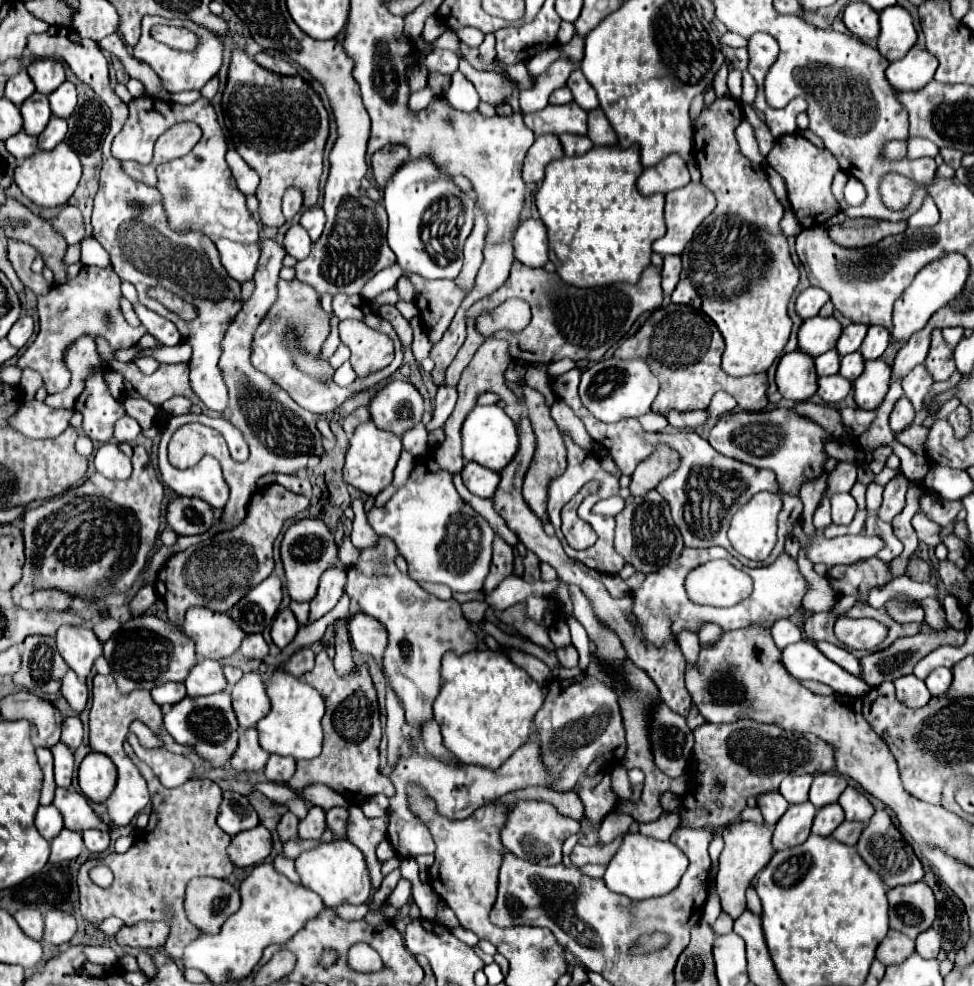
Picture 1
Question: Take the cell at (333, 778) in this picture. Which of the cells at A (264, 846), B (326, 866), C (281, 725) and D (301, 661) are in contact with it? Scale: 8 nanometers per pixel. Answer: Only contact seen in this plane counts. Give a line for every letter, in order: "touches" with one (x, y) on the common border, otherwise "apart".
A: apart
B: apart
C: touches (321, 720)
D: touches (312, 667)

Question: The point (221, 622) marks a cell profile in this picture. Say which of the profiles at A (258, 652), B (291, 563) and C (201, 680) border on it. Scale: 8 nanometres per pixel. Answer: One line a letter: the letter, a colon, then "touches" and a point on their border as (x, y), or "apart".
A: touches (240, 643)
B: apart
C: touches (211, 658)

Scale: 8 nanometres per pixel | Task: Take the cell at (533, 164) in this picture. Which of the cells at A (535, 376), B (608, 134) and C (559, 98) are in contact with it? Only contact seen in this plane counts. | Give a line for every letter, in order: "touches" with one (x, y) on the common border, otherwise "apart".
A: apart
B: apart
C: apart

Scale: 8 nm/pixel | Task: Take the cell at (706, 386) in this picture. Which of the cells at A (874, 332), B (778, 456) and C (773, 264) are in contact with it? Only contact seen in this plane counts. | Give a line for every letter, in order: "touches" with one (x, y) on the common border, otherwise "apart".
A: apart
B: touches (753, 411)
C: touches (704, 314)

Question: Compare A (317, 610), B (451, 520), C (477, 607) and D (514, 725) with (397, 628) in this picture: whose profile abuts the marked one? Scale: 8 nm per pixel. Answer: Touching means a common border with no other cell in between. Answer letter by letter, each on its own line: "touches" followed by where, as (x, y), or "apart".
A: touches (345, 579)
B: touches (392, 540)
C: touches (465, 616)
D: touches (442, 677)

